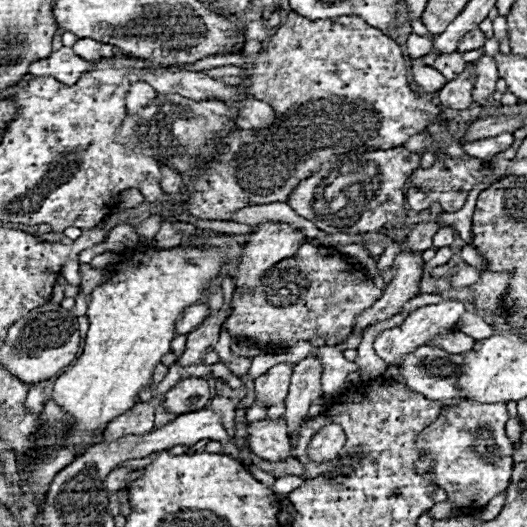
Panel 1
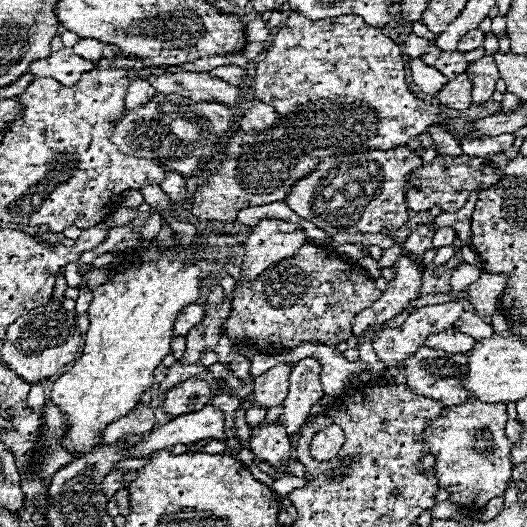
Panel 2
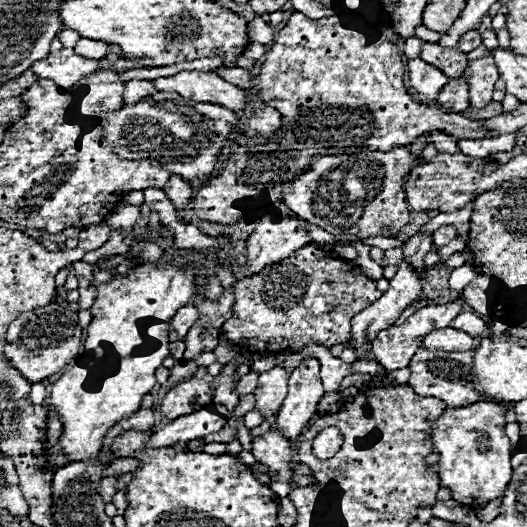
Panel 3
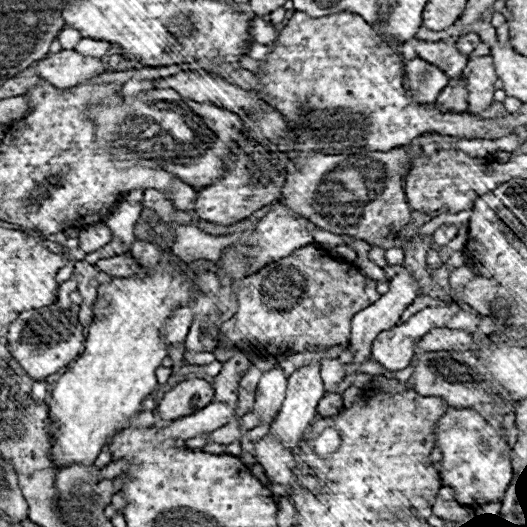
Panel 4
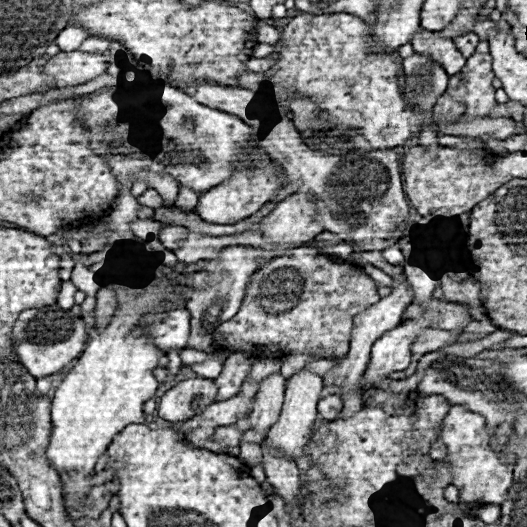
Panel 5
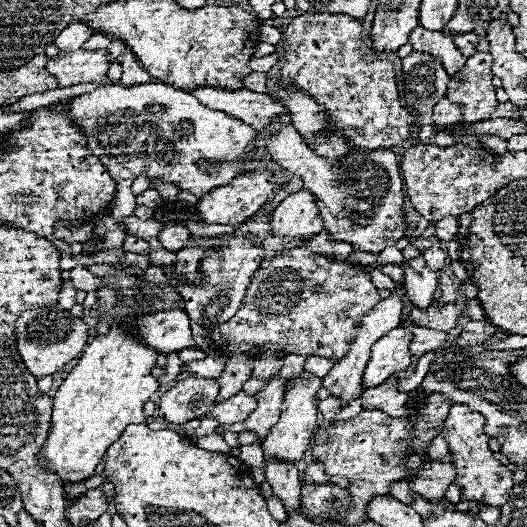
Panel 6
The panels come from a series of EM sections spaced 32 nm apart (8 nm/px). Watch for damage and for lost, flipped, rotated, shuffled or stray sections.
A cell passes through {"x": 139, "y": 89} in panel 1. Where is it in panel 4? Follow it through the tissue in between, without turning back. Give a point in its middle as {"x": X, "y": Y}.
{"x": 134, "y": 87}

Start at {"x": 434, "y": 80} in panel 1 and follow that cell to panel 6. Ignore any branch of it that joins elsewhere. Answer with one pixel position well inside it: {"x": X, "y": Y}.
{"x": 424, "y": 80}

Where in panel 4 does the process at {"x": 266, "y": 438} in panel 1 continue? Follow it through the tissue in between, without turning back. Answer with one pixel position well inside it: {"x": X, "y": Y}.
{"x": 278, "y": 462}

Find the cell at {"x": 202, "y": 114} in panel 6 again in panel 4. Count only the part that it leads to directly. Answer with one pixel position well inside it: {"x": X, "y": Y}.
{"x": 164, "y": 129}

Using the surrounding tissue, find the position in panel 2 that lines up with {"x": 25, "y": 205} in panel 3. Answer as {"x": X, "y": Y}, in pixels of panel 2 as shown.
{"x": 25, "y": 205}

